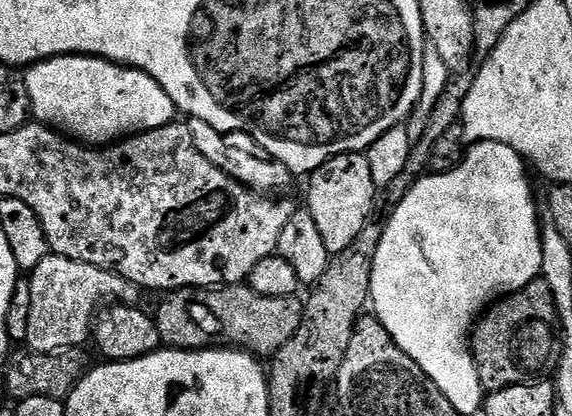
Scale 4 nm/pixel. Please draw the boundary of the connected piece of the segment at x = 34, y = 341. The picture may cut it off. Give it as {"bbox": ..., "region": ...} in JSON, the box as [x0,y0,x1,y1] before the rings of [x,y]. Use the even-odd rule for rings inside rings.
{"bbox":[25,253,136,354],"region":[[[48,253],[47,258],[30,271],[29,281],[29,336],[25,346],[36,354],[55,354],[59,350],[82,347],[82,342],[92,337],[95,315],[104,300],[122,300],[127,304],[136,301],[136,287],[123,278],[93,264],[69,260],[53,253]]]}

